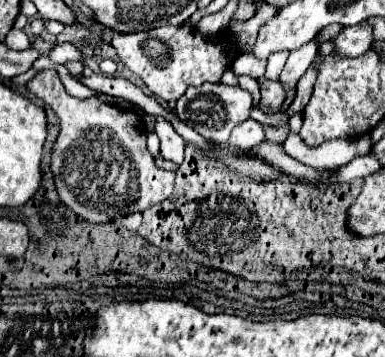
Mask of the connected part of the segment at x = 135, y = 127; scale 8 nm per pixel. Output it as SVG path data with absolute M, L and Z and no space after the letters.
M54 69L40 71L28 83L28 91L40 97L44 103L48 103L60 117L60 135L52 149L52 173L62 203L68 209L72 209L78 217L90 223L108 223L118 215L124 217L136 211L146 211L148 207L168 199L168 195L172 193L174 171L164 171L156 167L154 157L146 147L146 125L142 125L136 113L126 113L124 109L104 103L96 97L90 99L70 97Z

